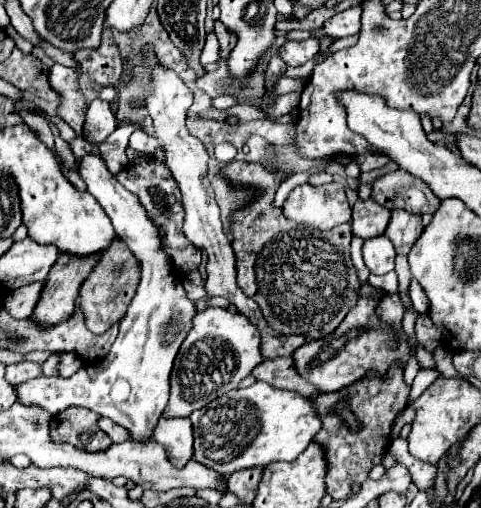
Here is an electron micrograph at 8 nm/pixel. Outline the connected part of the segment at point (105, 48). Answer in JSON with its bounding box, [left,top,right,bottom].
[75,29,121,89]

